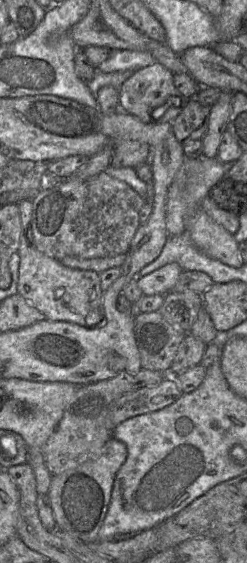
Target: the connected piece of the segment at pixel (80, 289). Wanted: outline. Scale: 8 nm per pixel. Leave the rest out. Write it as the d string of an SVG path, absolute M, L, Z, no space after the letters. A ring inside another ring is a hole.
M31 200L17 203L21 219L20 257L17 293L51 321L67 321L83 327L96 327L103 320L100 273L66 267L55 258L38 251L31 243Z

